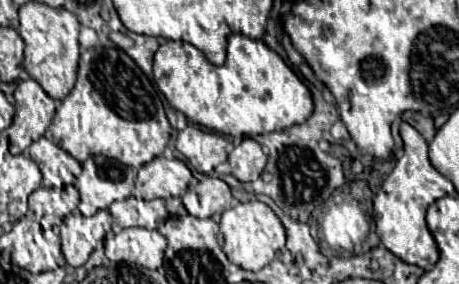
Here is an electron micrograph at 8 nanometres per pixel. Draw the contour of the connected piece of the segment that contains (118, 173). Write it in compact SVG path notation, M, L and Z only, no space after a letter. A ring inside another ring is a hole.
M93 156L83 162L83 172L75 180L81 194L79 210L83 216L93 216L97 210L109 208L117 200L133 194L137 170L105 156Z

